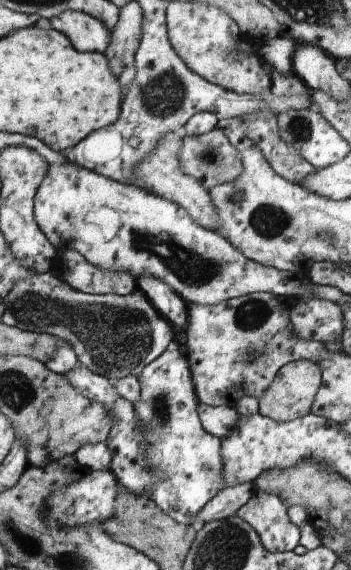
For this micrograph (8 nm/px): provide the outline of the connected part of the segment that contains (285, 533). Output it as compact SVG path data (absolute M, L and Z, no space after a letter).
M254 491L252 498L236 512L258 533L263 548L271 553L293 551L299 545L300 529L292 524L283 500L272 493Z

